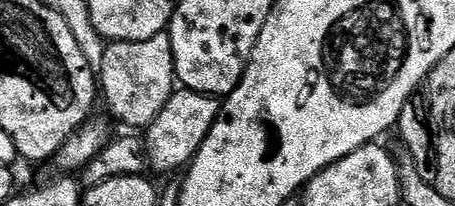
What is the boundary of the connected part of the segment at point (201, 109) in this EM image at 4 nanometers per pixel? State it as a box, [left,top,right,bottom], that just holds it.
[144,89,221,171]

